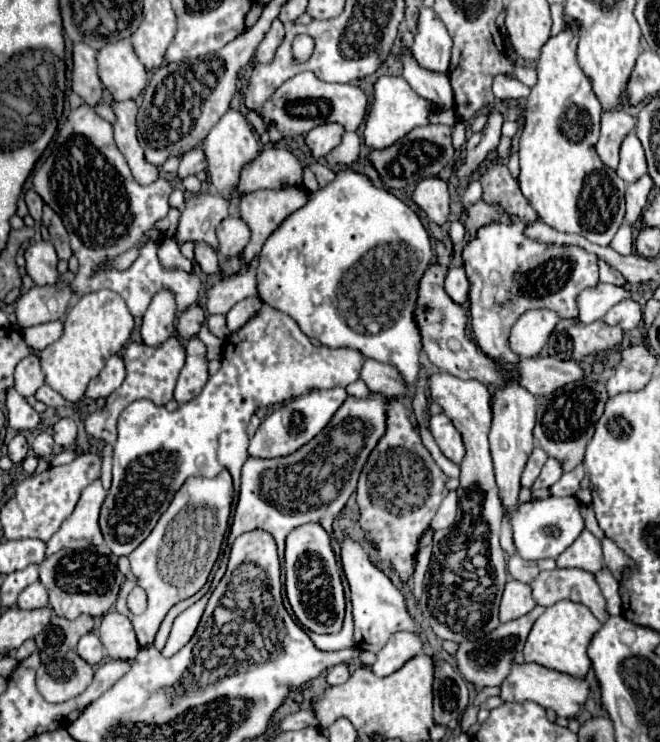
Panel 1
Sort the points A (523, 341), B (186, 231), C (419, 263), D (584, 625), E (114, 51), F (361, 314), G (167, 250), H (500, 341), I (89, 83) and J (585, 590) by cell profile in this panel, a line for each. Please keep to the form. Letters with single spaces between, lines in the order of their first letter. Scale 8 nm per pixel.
A
B
C F
D
E
G
H
I
J

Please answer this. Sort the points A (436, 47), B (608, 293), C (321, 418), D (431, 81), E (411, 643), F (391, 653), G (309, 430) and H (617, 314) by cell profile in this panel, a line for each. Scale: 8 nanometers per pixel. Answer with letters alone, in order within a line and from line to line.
A
B
C G
D
E F
H

